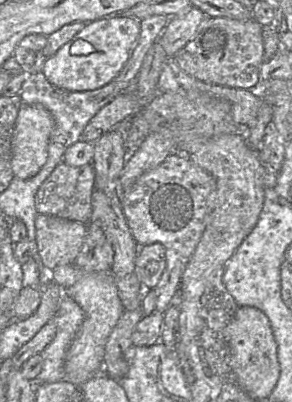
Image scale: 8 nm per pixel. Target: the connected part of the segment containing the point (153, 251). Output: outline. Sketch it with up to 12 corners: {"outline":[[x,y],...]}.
{"outline":[[161,243],[141,246],[135,272],[146,290],[157,286],[166,264]]}

